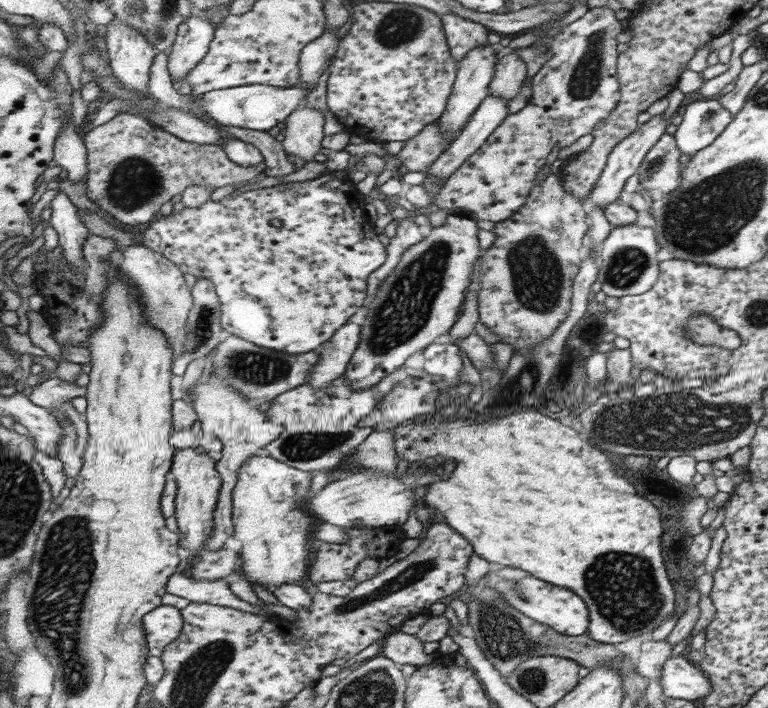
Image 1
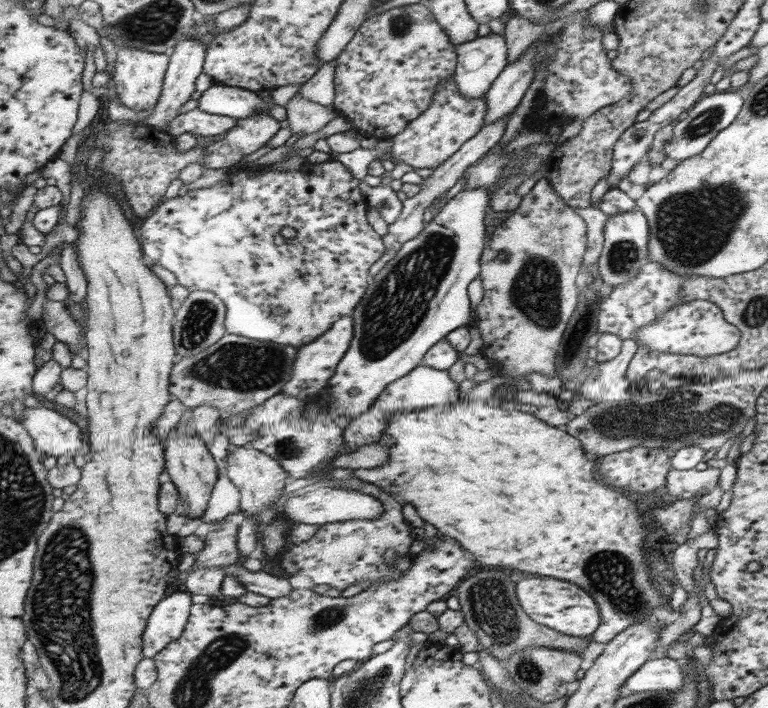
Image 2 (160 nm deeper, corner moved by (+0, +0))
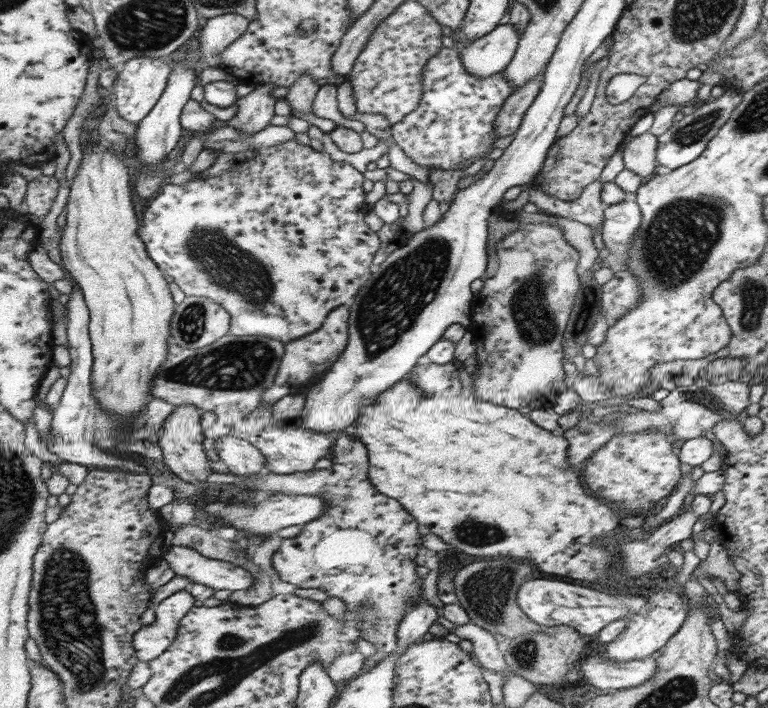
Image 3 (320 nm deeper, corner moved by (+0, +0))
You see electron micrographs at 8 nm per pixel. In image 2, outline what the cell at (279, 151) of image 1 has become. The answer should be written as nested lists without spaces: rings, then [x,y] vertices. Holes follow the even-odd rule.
[[[196,107],[194,110],[181,112],[170,124],[169,136],[181,136],[185,132],[199,134],[201,136],[217,136],[229,132],[236,124],[237,119],[225,115],[207,114]]]

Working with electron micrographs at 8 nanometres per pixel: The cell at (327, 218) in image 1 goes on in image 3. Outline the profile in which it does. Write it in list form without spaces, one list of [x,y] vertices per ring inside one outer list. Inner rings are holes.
[[[294,138],[259,150],[249,147],[248,150],[237,154],[221,151],[212,167],[195,174],[186,183],[182,185],[168,183],[162,187],[144,212],[139,234],[146,243],[151,258],[164,273],[173,277],[185,296],[204,296],[225,307],[232,316],[230,333],[233,336],[269,336],[269,338],[279,338],[281,342],[291,342],[301,338],[297,336],[297,330],[315,332],[321,328],[323,320],[332,310],[343,305],[351,307],[359,289],[374,273],[374,258],[382,248],[382,237],[379,232],[371,230],[365,222],[369,206],[365,202],[367,198],[363,182],[365,178],[362,172],[350,162],[337,162],[329,152],[325,152],[325,149],[315,150],[309,145],[299,144]]]

